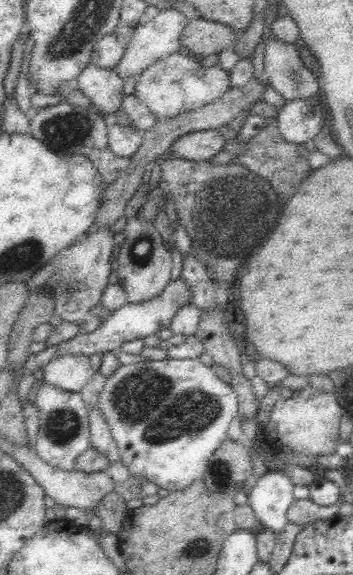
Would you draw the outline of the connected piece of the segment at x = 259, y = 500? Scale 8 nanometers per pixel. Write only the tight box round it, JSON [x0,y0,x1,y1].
[248,472,296,535]

